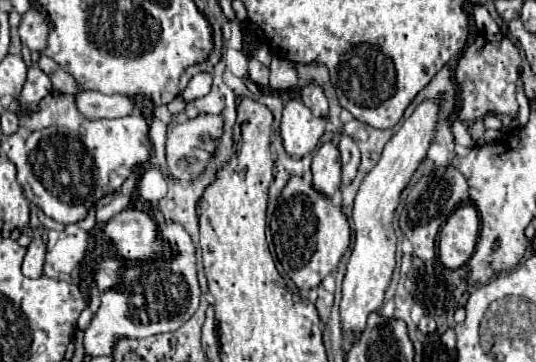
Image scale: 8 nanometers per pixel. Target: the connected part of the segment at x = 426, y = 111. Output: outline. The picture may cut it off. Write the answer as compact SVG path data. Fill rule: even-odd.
M424 100L410 118L404 120L400 130L390 138L388 146L382 152L380 162L368 172L354 200L354 242L356 248L350 254L348 270L342 284L342 302L340 316L342 328L352 330L350 342L356 342L360 330L366 326L370 312L378 310L384 300L384 292L390 284L394 270L394 252L396 252L396 234L394 234L394 214L400 204L400 194L408 186L414 170L424 160L424 154L434 136L434 126L438 120L440 100Z

